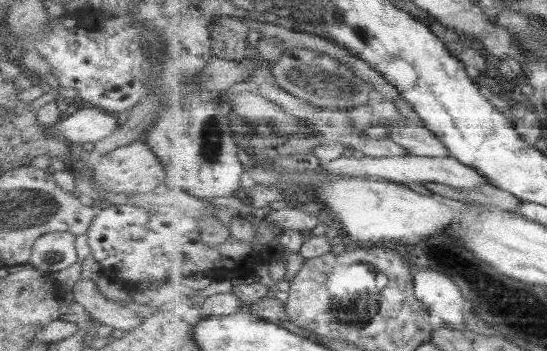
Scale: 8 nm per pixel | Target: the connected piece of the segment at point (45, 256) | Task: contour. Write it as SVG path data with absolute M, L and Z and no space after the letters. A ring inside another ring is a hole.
M52 232L39 237L31 249L28 262L42 272L60 272L76 262L76 236L69 232Z

